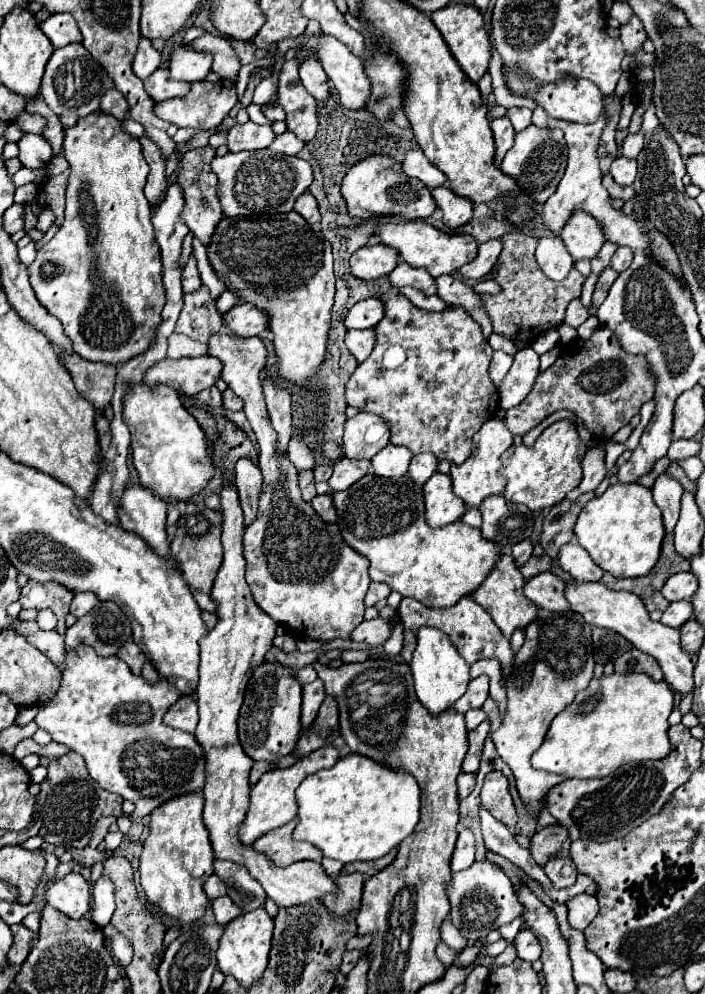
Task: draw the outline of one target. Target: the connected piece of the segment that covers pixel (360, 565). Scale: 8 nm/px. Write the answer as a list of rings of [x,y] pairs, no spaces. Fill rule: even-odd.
[[[213,334],[207,342],[209,356],[219,358],[223,362],[221,380],[233,390],[235,396],[243,400],[243,412],[247,414],[247,420],[257,436],[259,442],[259,468],[263,472],[263,492],[259,496],[259,514],[257,520],[245,530],[243,534],[243,556],[247,560],[247,584],[251,588],[251,594],[257,602],[257,606],[267,612],[275,622],[289,626],[293,632],[297,632],[303,638],[313,640],[335,640],[335,638],[349,638],[353,628],[363,622],[363,598],[369,590],[369,560],[345,546],[341,532],[335,524],[325,524],[311,508],[309,502],[301,498],[301,492],[297,488],[297,470],[289,462],[289,458],[279,458],[275,454],[275,440],[277,434],[271,428],[265,398],[263,398],[263,386],[259,372],[265,366],[267,350],[261,342],[261,338],[239,338],[229,334]]]

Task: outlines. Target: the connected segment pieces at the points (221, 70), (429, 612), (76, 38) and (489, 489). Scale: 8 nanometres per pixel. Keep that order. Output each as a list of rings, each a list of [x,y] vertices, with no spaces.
[[[203,34],[197,40],[193,40],[189,46],[193,46],[193,50],[211,52],[213,54],[212,71],[219,74],[221,78],[235,82],[241,62],[229,44],[229,38],[215,36],[215,34]]]
[[[471,596],[461,598],[455,606],[451,608],[427,608],[421,602],[413,600],[413,598],[403,598],[399,604],[399,622],[403,624],[403,630],[417,634],[417,630],[421,626],[431,626],[431,628],[441,628],[449,640],[457,646],[459,654],[465,658],[465,662],[471,666],[479,660],[485,658],[497,658],[501,662],[501,672],[503,672],[503,680],[509,676],[511,672],[511,660],[515,658],[513,650],[511,650],[511,642],[509,638],[505,638],[501,634],[501,630],[497,630],[497,624],[489,618],[489,614],[477,604],[473,602]]]
[[[53,14],[39,26],[51,40],[53,48],[63,48],[71,42],[81,42],[81,32],[71,14]]]
[[[491,418],[487,420],[481,430],[473,436],[473,452],[471,456],[461,464],[451,464],[451,480],[453,480],[453,492],[461,496],[461,500],[469,508],[479,508],[481,502],[487,496],[501,494],[505,488],[505,476],[501,474],[501,454],[513,444],[513,434],[507,430],[503,420]]]

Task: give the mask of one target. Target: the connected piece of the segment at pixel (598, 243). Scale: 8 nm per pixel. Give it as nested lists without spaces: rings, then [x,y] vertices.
[[[577,210],[563,226],[561,238],[565,240],[567,252],[573,256],[575,262],[585,258],[591,260],[605,244],[605,236],[601,234],[601,228],[595,222],[595,218],[589,214],[583,214],[581,210]]]

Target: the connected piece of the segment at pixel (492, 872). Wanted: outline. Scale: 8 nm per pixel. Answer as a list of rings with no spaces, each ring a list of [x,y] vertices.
[[[475,860],[467,870],[455,872],[447,884],[447,898],[451,902],[449,918],[467,940],[485,938],[491,930],[509,924],[521,914],[521,904],[511,880],[499,866],[493,866],[493,862],[489,860]]]

